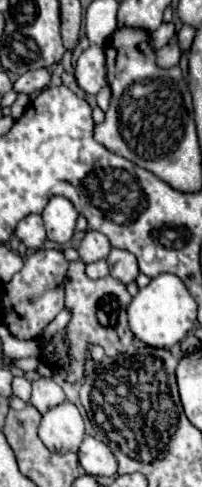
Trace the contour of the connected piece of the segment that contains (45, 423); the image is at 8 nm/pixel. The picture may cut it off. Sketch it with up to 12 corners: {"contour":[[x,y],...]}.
{"contour":[[64,400],[42,414],[38,436],[52,452],[76,452],[84,420]]}

